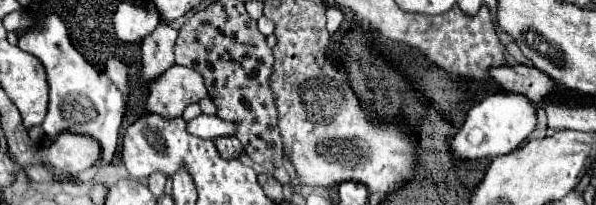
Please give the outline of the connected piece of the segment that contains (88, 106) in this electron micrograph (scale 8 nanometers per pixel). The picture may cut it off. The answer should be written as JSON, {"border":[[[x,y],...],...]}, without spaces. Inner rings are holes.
{"border":[[[42,16],[40,24],[28,32],[24,32],[18,40],[18,46],[30,54],[34,54],[46,68],[48,74],[48,114],[42,122],[44,132],[50,138],[56,138],[58,132],[78,132],[92,136],[102,146],[102,168],[108,166],[118,150],[118,132],[124,118],[124,100],[120,90],[108,82],[108,76],[94,70],[92,64],[72,46],[68,30],[58,16]]]}

